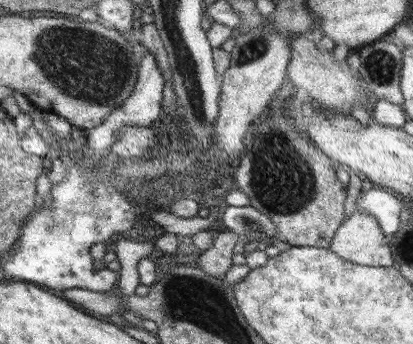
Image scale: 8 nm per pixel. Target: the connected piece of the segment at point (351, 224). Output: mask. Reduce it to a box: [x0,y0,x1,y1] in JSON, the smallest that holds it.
[328,209,393,266]

